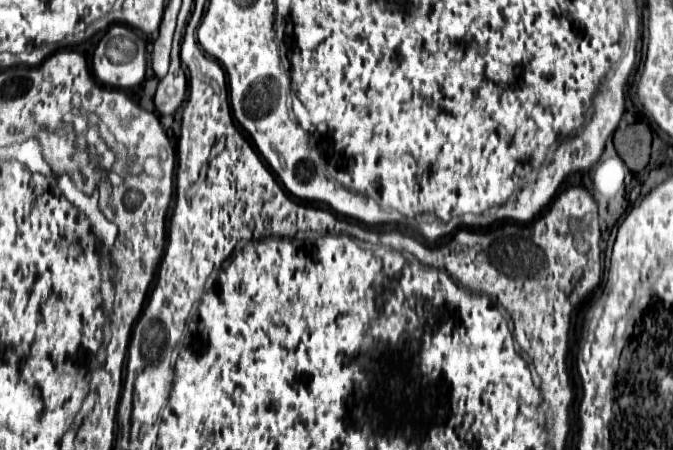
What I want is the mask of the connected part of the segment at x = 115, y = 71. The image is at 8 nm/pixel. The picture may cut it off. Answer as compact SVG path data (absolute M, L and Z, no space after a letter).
M113 24L101 38L92 56L91 69L94 77L111 88L133 88L143 82L147 70L147 50L145 42L125 24Z

